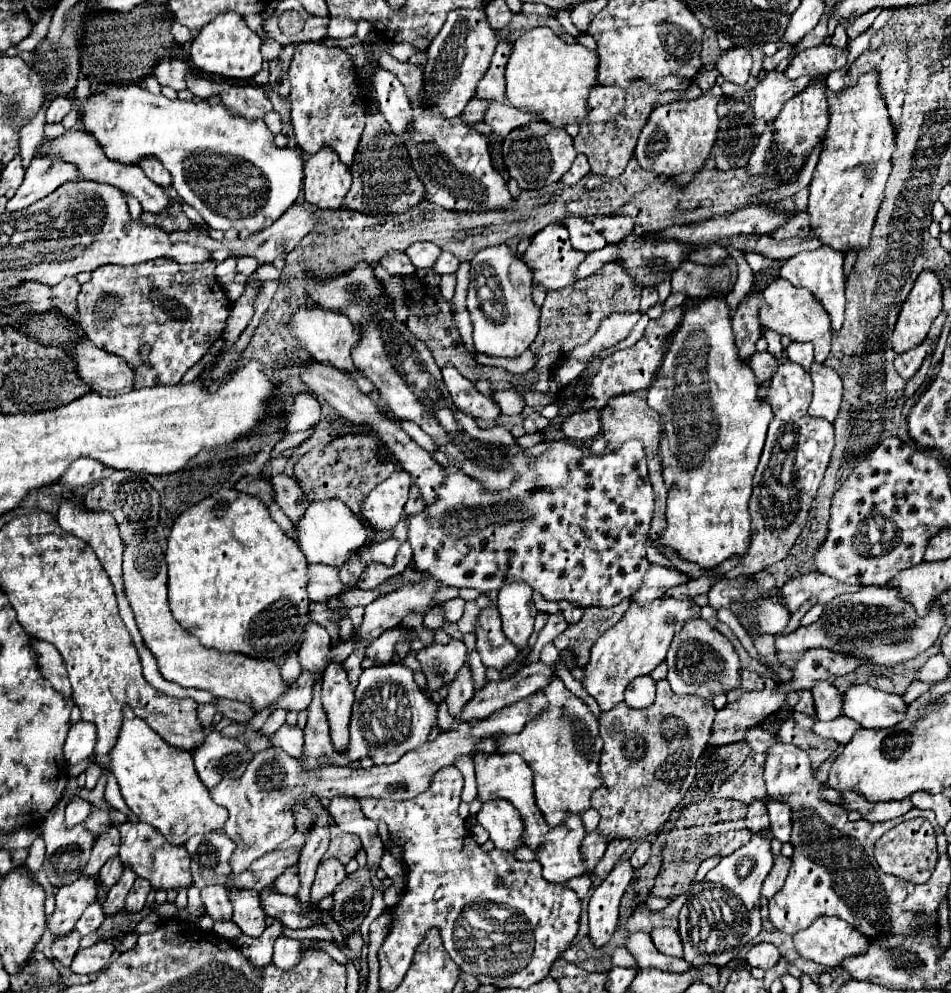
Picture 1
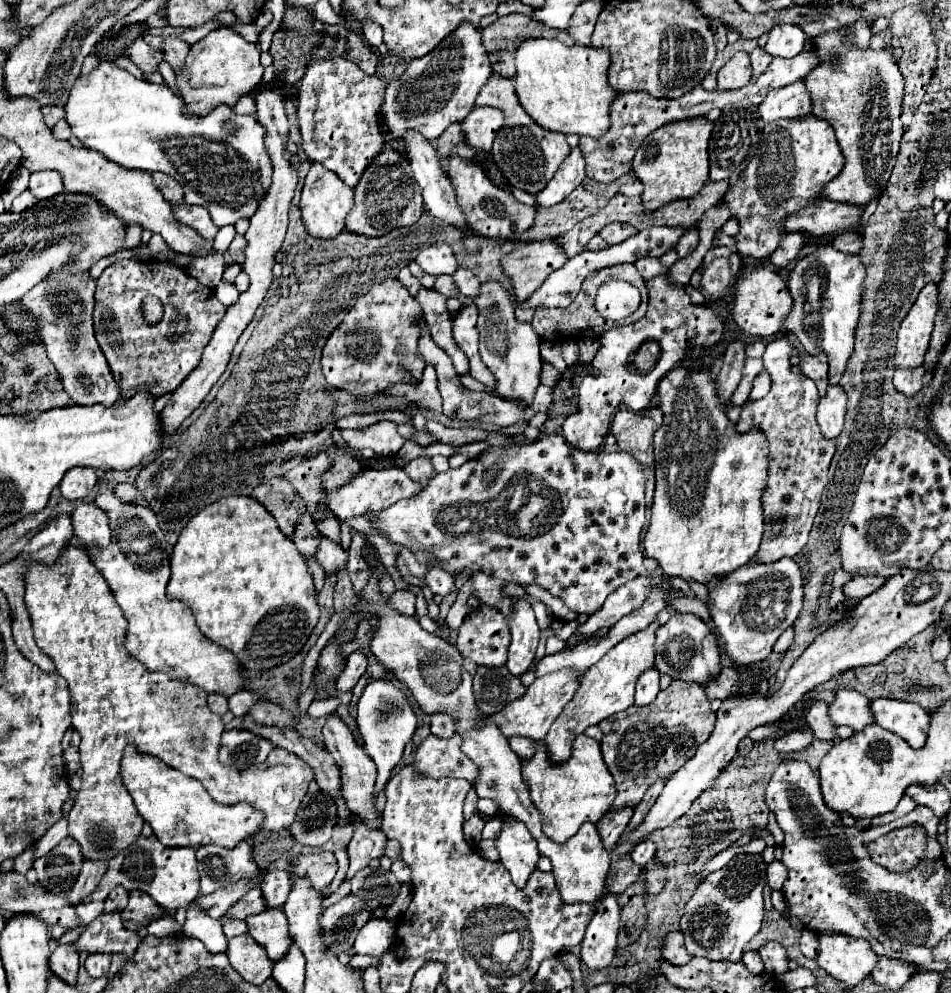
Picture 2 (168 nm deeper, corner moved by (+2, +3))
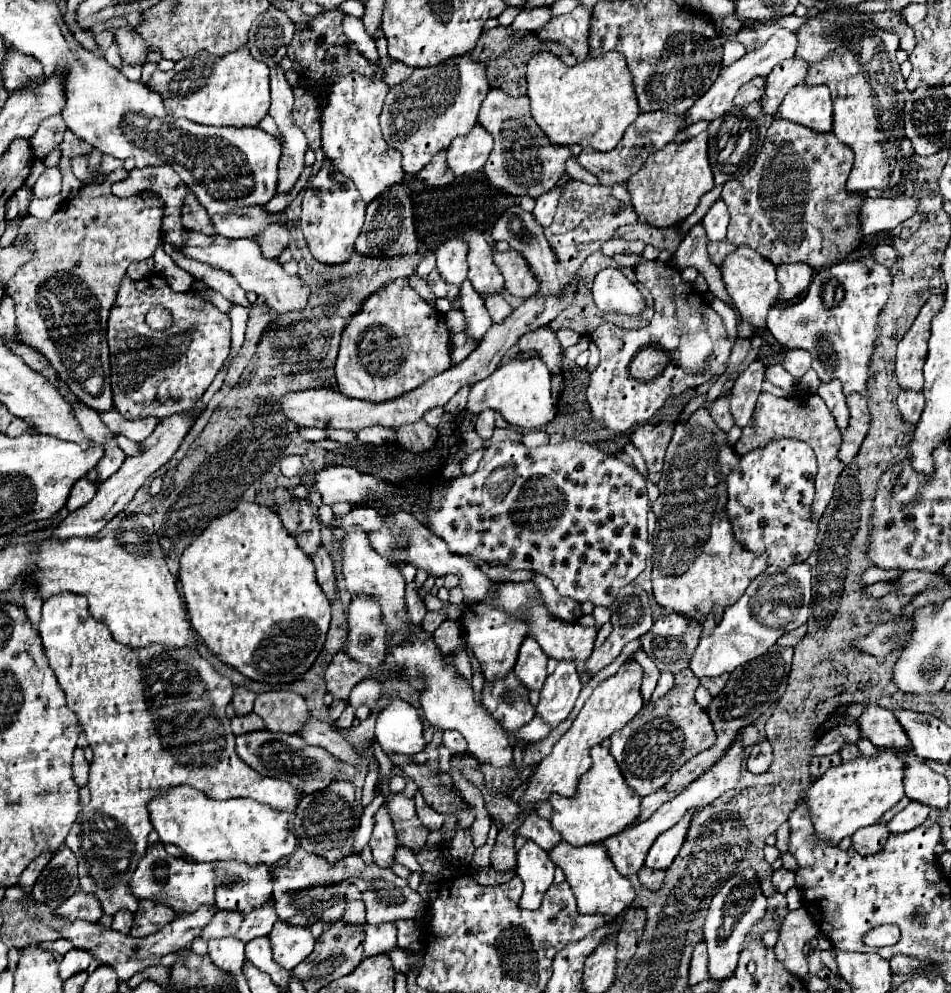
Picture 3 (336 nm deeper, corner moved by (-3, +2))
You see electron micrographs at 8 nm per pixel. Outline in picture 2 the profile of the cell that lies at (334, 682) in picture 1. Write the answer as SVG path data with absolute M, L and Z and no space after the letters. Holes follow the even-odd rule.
M331 714L327 718L325 728L323 728L323 736L325 736L325 748L331 752L331 756L335 758L335 762L337 762L337 766L341 770L341 796L347 802L347 808L353 814L357 814L367 824L369 830L379 830L381 828L381 816L375 810L375 776L377 776L377 766L367 756L367 752L357 746L357 742L353 740L351 730L347 728L347 724L337 714Z

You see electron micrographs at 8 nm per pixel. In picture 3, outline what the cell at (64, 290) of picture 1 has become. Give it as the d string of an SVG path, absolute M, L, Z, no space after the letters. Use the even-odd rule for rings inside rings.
M117 169L108 174L102 183L88 183L80 189L74 199L66 199L60 209L48 219L38 221L32 215L22 219L18 241L28 235L32 249L36 251L32 261L26 263L6 285L6 293L16 305L16 325L22 341L36 351L40 351L56 369L56 373L66 381L72 393L96 411L114 409L112 389L110 389L110 357L106 343L106 321L108 311L114 303L118 283L122 281L126 267L132 261L144 261L154 255L156 245L162 237L162 203L144 201L142 197L120 199L111 191L114 182L127 177L125 169Z

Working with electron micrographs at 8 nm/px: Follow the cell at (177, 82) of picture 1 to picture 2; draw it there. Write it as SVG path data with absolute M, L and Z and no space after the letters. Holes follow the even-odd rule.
M137 38L133 44L129 44L129 46L125 48L125 54L127 54L127 58L131 58L133 64L135 64L139 70L143 70L145 74L155 72L155 70L157 70L157 64L163 60L161 50L151 48L143 38Z

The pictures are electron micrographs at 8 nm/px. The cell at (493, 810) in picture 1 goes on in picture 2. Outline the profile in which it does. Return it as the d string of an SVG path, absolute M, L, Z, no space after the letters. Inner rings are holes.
M505 820L495 844L501 854L503 866L509 870L513 878L513 884L517 884L517 888L523 888L529 876L537 870L537 862L541 858L537 842L531 838L523 822Z

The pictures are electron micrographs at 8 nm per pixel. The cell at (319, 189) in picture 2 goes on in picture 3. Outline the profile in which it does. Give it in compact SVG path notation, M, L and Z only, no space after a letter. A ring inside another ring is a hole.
M324 165L304 193L302 217L300 217L300 227L304 231L306 243L314 259L328 265L344 263L354 251L354 241L364 223L364 209L366 203L362 201L354 183L346 179L342 173L338 173L334 167Z

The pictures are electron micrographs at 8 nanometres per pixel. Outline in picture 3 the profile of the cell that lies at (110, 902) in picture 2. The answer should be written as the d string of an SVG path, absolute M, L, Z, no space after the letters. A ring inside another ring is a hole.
M120 909L116 915L114 915L114 921L112 921L112 929L128 935L132 927L132 913L128 909Z

